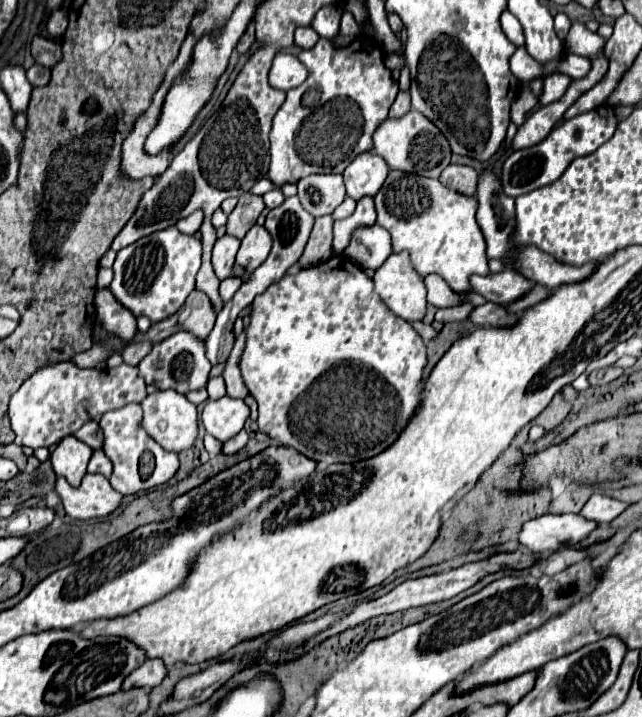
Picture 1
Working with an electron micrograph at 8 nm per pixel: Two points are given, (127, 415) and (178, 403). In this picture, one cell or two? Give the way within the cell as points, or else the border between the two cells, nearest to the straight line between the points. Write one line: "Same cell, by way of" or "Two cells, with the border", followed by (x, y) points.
Two cells, with the border (141, 403), (143, 410), (141, 421), (144, 430), (164, 450), (179, 453)

